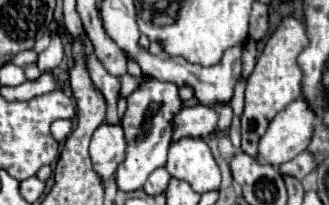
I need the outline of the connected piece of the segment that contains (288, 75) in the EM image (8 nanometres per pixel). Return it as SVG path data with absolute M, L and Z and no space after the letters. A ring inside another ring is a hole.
M293 16L283 18L279 28L271 34L271 38L265 44L263 54L259 56L253 74L247 80L245 88L245 112L241 116L241 148L245 154L259 158L259 140L265 134L269 122L277 112L281 112L289 102L293 102L297 96L301 96L301 84L303 84L303 70L297 64L297 56L301 50L305 50L309 44L305 26L295 20Z

